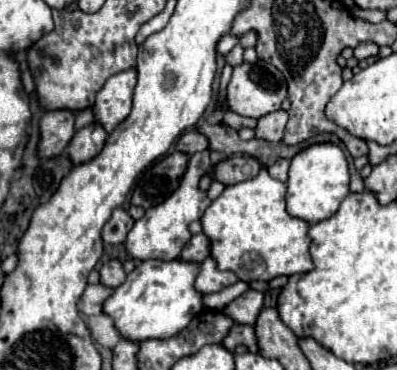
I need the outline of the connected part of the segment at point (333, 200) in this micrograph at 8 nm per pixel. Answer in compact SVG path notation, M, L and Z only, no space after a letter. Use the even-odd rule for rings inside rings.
M329 142L329 144L309 146L291 160L285 202L287 202L287 212L293 218L301 218L307 224L317 224L333 216L347 194L349 194L349 166L343 150L337 144Z

